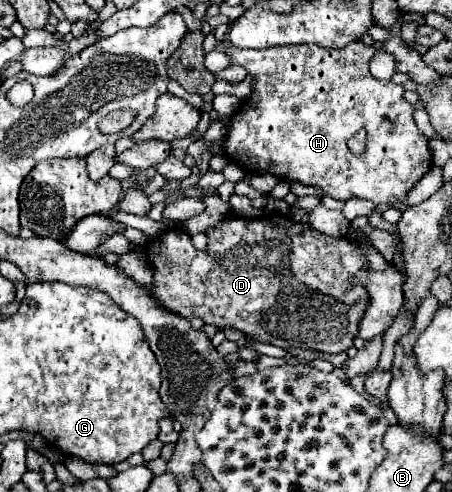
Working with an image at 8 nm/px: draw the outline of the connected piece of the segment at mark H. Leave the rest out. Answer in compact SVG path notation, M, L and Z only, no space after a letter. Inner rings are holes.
M360 40L356 42L350 42L348 46L344 48L338 48L338 50L326 50L326 48L320 48L320 46L306 46L306 44L300 44L300 46L276 46L276 48L264 48L264 50L240 50L240 48L226 48L226 54L232 58L232 64L240 64L248 70L250 76L254 76L254 94L242 102L240 106L240 112L236 112L232 116L232 124L230 124L230 130L226 134L226 140L224 140L224 150L226 154L242 166L242 170L248 170L250 174L274 174L276 178L280 180L286 180L286 182L302 182L302 184L308 184L308 186L318 186L322 188L328 196L336 198L336 200L350 200L350 198L362 198L362 200L370 200L370 202L376 202L376 204L392 204L392 202L400 202L408 196L408 192L416 186L416 182L432 168L432 158L430 158L430 150L426 146L426 138L418 132L416 124L414 124L414 118L412 118L412 112L414 108L404 102L402 98L402 92L404 88L402 86L396 86L394 82L390 80L376 80L370 70L368 70L368 62L372 60L374 56L374 48L372 46L366 46L362 44ZM364 128L366 134L368 134L368 142L366 142L366 152L362 156L356 156L348 150L348 140L360 130Z

